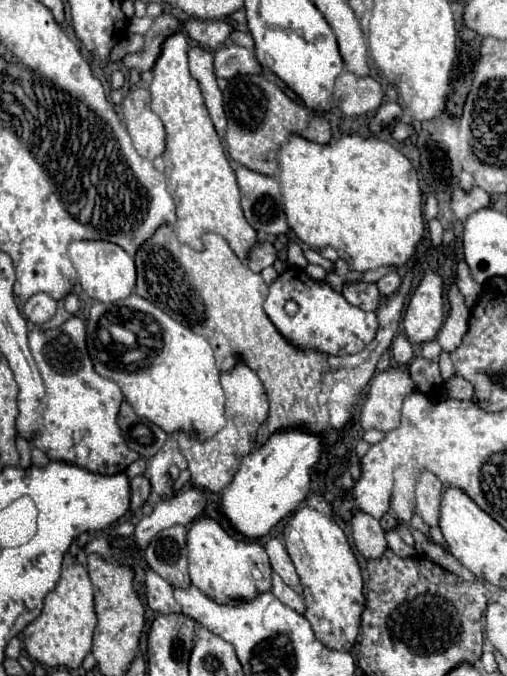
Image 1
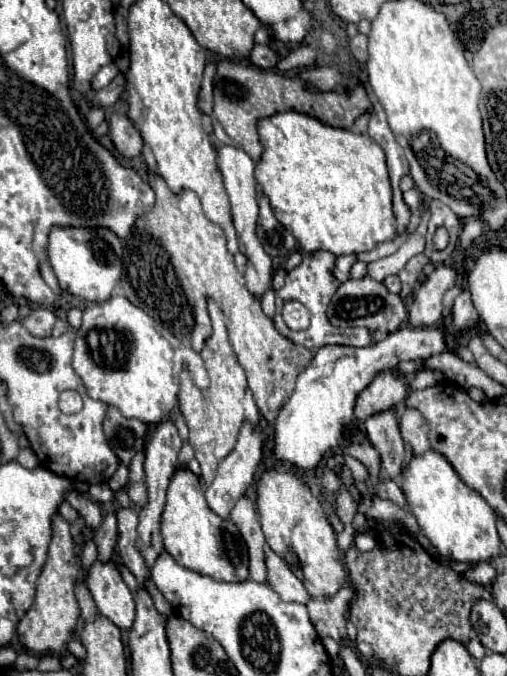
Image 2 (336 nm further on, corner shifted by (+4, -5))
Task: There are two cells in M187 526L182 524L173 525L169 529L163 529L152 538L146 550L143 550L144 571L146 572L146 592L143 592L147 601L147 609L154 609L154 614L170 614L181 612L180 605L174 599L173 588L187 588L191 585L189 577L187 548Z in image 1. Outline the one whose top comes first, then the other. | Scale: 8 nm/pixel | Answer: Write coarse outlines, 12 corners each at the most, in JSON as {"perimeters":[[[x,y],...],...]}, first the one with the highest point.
{"perimeters":[[[173,525],[143,550],[144,565],[187,588],[187,526]],[[144,567],[147,609],[154,614],[181,612],[173,588]]]}

